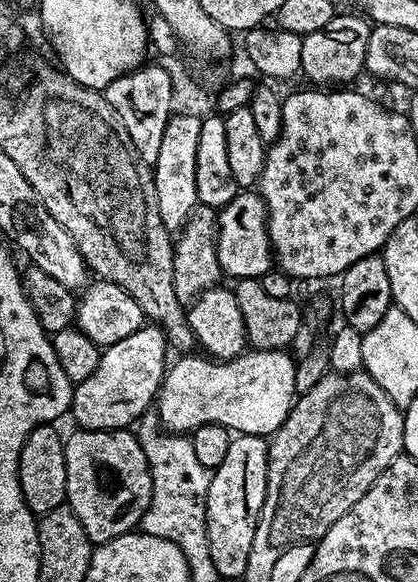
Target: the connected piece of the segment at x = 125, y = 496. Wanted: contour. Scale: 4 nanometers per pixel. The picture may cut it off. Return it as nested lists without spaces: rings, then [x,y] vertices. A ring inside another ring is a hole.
[[[75,431],[65,441],[66,504],[93,543],[117,539],[140,524],[151,503],[149,463],[131,431]]]

